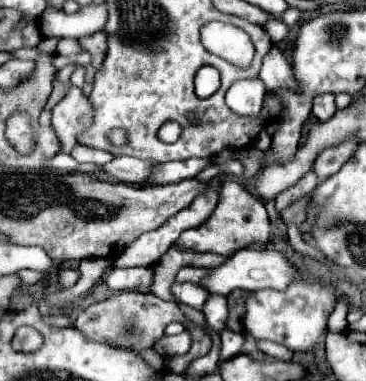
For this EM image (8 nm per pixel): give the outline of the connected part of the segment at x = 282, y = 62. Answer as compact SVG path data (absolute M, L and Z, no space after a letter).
M273 46L271 52L265 56L259 78L263 80L263 84L267 86L269 92L271 90L281 90L281 88L287 88L287 90L295 92L295 76L293 76L291 64L279 52L277 46Z

